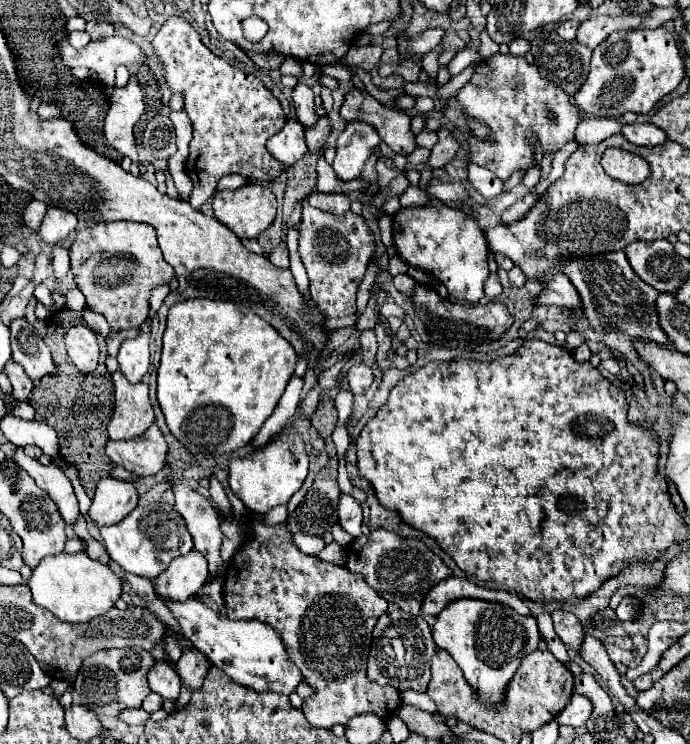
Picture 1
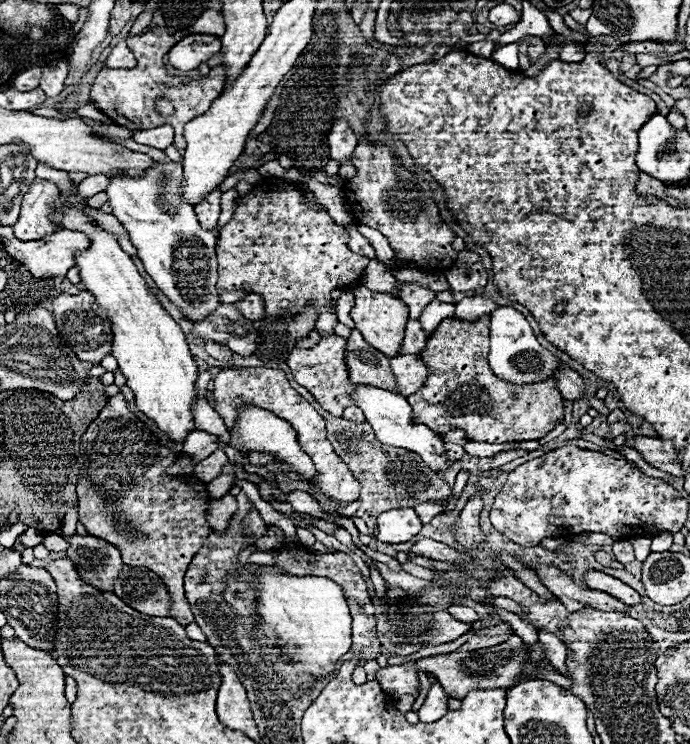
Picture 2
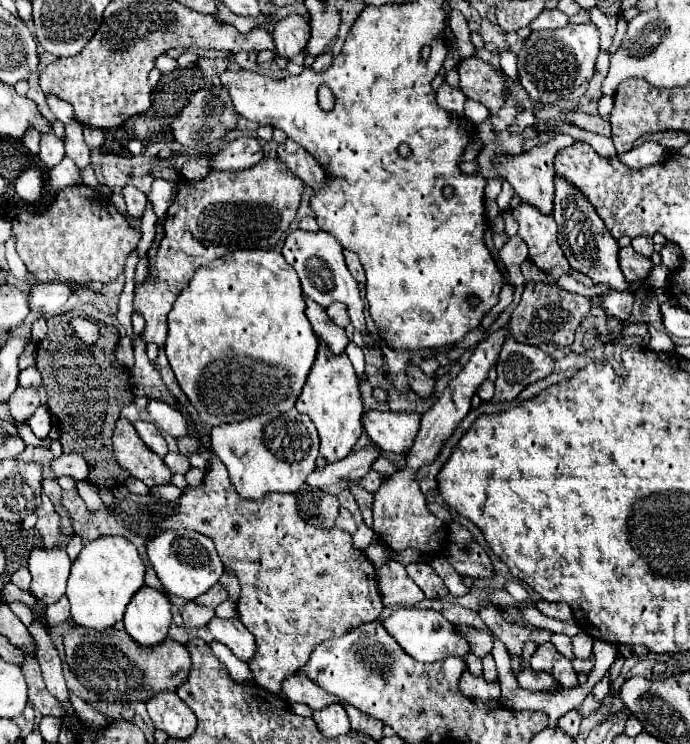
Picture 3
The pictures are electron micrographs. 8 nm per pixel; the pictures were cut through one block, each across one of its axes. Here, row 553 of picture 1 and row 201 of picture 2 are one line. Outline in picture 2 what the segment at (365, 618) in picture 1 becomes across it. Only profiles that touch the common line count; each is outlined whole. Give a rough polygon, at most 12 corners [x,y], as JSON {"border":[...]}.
{"border":[[262,178],[220,230],[218,290],[318,308],[370,258],[326,210]]}

